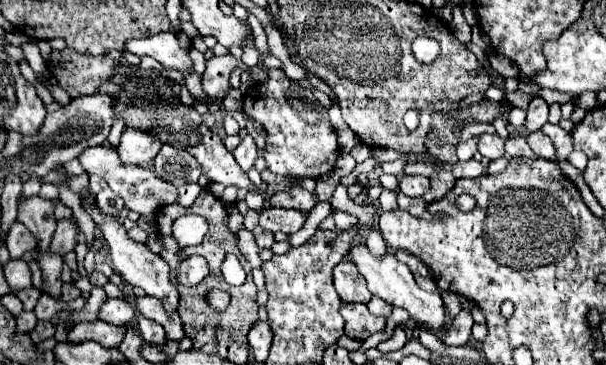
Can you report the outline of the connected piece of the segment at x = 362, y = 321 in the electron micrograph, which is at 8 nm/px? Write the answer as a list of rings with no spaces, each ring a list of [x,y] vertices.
[[[343,303],[341,315],[345,319],[345,335],[351,339],[365,341],[373,333],[385,331],[385,319],[371,315],[363,303]]]

